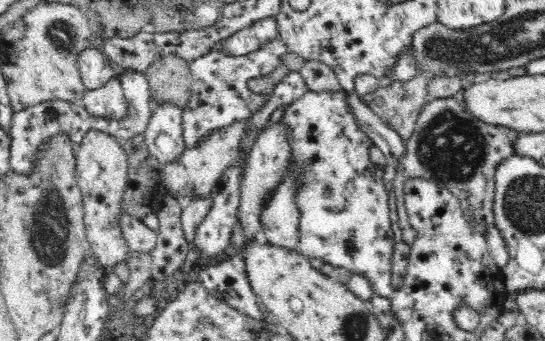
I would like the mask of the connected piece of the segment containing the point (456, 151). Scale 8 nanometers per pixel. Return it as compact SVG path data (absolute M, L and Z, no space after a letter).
M463 89L449 98L429 99L418 114L413 134L405 142L405 154L397 164L397 172L392 180L393 191L402 239L409 246L415 240L415 230L407 221L404 206L404 185L409 178L426 178L451 191L458 199L465 219L475 231L485 234L487 226L494 224L495 173L500 162L513 155L517 131L487 124L473 116L466 109L465 91Z

